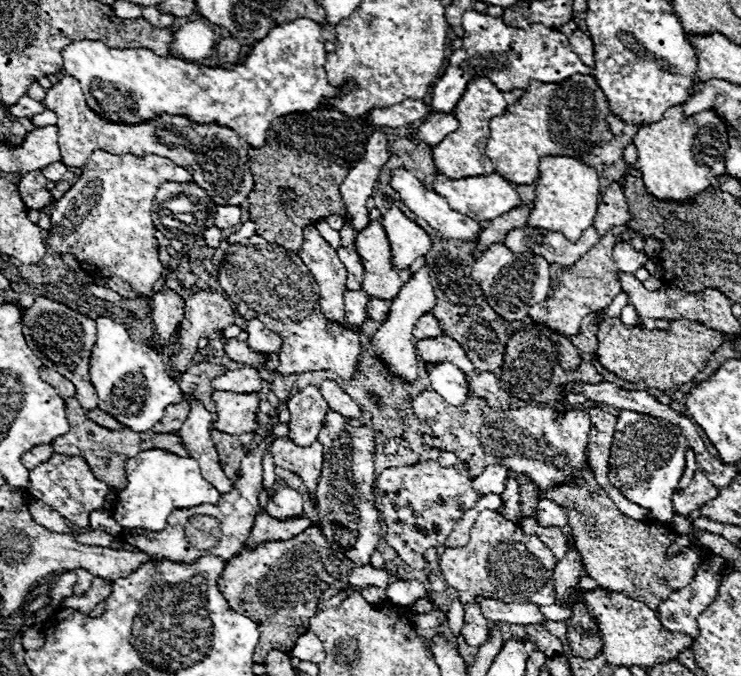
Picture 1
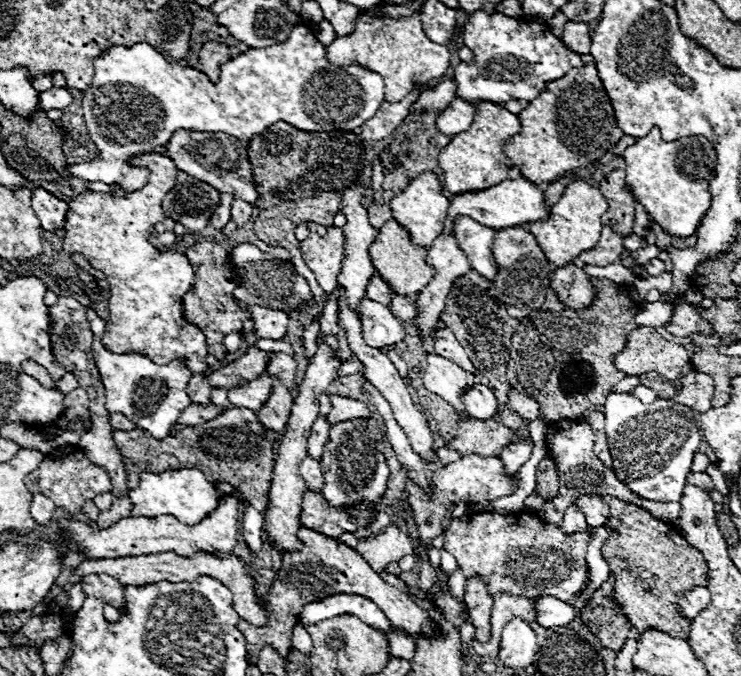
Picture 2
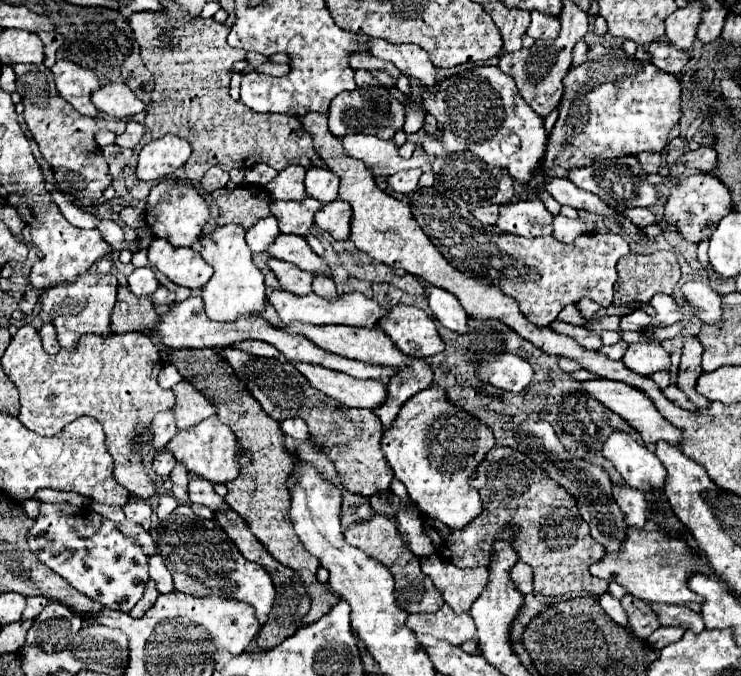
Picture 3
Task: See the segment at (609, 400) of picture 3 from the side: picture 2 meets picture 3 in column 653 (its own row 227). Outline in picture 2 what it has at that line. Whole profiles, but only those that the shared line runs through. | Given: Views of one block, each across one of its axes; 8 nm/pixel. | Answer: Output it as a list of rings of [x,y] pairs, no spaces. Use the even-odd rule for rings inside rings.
[[[426,172],[426,174],[420,174],[418,178],[414,178],[408,188],[404,192],[400,192],[398,196],[394,196],[390,200],[390,210],[392,210],[392,216],[394,220],[406,228],[408,236],[410,236],[410,242],[414,246],[424,246],[428,248],[440,234],[442,234],[442,222],[446,220],[446,214],[448,214],[448,198],[442,194],[440,190],[440,182],[436,178],[436,174],[432,172]]]

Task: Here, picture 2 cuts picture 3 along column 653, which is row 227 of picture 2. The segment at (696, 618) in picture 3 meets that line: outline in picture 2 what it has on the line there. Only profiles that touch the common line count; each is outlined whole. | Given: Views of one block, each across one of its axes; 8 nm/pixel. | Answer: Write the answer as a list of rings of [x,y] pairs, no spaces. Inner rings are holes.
[[[604,226],[600,242],[594,248],[590,248],[590,252],[582,252],[578,260],[584,264],[592,264],[592,266],[606,266],[606,264],[618,262],[622,250],[624,250],[622,236],[616,234],[612,228]]]

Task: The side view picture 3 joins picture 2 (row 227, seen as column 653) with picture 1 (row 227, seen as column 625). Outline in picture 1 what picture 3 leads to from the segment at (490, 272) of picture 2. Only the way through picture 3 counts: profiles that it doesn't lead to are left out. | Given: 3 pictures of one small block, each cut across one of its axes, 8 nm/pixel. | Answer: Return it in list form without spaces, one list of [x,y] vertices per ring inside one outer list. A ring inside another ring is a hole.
[[[396,168],[396,170],[392,172],[390,186],[398,192],[400,200],[408,206],[410,212],[414,212],[418,218],[426,220],[426,222],[428,222],[434,230],[438,230],[442,236],[452,238],[452,240],[468,240],[468,238],[478,236],[478,232],[480,232],[480,224],[478,224],[476,220],[472,220],[472,218],[460,214],[460,212],[454,212],[454,210],[448,206],[446,198],[442,198],[442,196],[436,194],[434,190],[428,190],[428,188],[416,178],[416,174],[414,174],[412,170]]]

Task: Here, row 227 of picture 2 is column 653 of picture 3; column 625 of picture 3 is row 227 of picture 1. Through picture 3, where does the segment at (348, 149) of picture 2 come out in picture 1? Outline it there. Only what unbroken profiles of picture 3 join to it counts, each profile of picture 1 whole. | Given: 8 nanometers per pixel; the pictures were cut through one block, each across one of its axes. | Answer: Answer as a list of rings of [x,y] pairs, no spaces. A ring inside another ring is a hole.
[[[340,110],[292,112],[274,120],[266,132],[266,144],[248,152],[254,176],[248,218],[256,222],[256,234],[296,252],[303,242],[304,226],[330,214],[346,216],[340,184],[364,156],[366,138],[366,126]]]

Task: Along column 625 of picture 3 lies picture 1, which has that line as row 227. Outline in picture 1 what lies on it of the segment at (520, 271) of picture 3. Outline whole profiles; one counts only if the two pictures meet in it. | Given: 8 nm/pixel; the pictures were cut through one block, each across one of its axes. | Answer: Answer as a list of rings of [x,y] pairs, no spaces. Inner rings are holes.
[[[248,220],[248,222],[240,224],[240,228],[238,228],[234,234],[228,236],[228,242],[240,242],[240,240],[250,238],[250,236],[254,236],[254,234],[256,234],[256,224]]]

